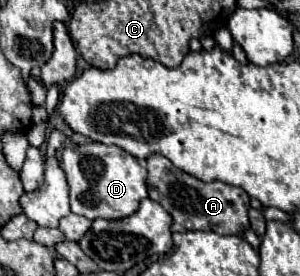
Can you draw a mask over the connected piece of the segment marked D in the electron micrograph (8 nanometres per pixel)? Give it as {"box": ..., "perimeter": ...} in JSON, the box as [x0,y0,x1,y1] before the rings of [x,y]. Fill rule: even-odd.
{"box":[61,142,147,220],"perimeter":[[[101,142],[69,144],[61,152],[61,168],[67,176],[71,212],[89,220],[121,220],[131,216],[143,198],[147,198],[147,170],[129,152]]]}

